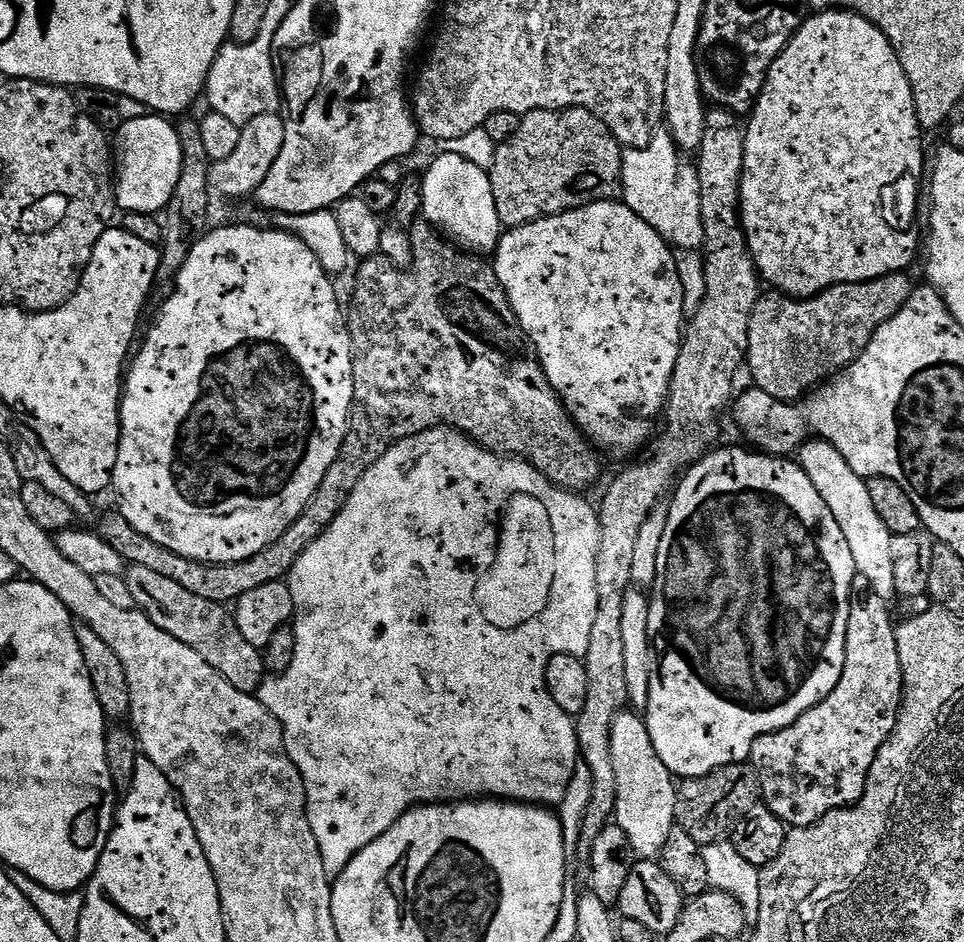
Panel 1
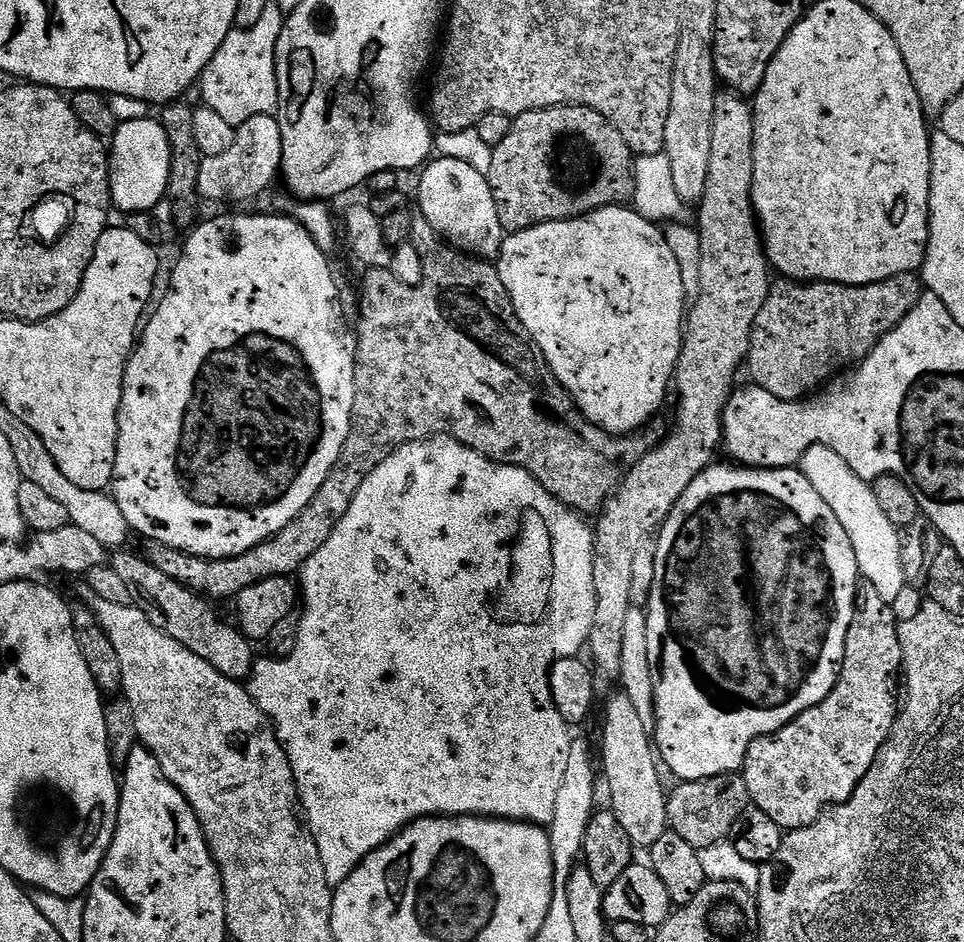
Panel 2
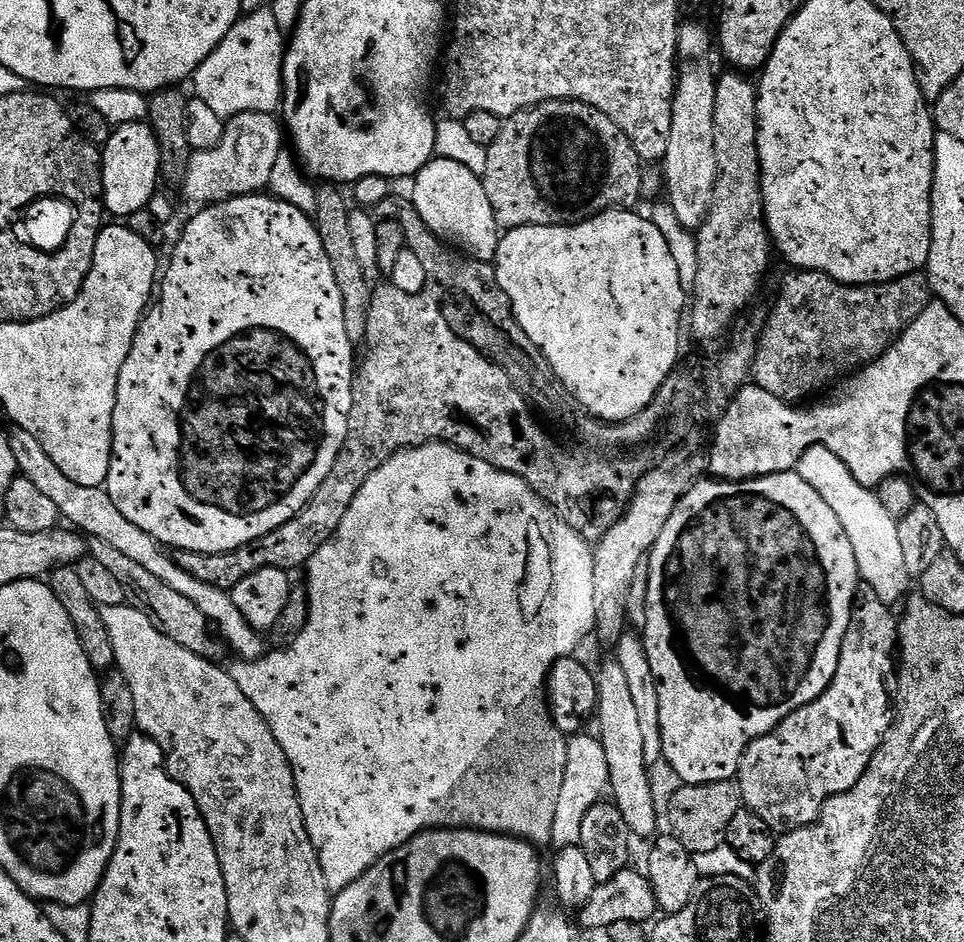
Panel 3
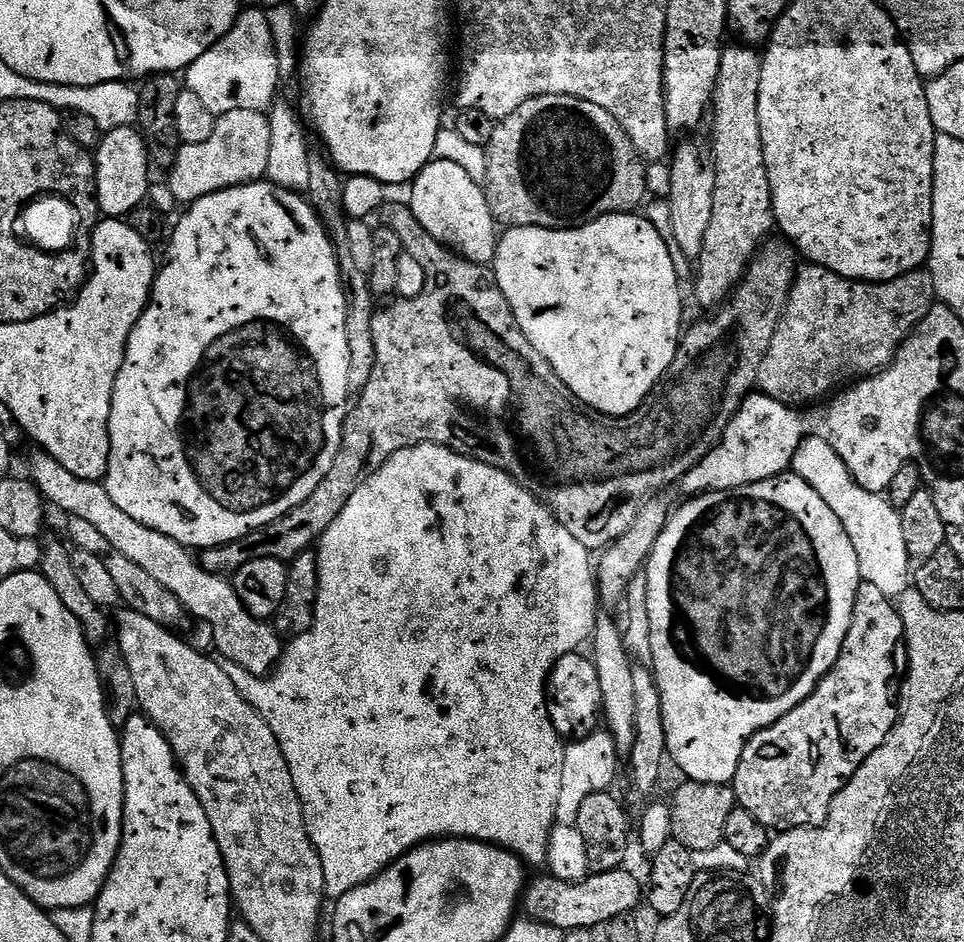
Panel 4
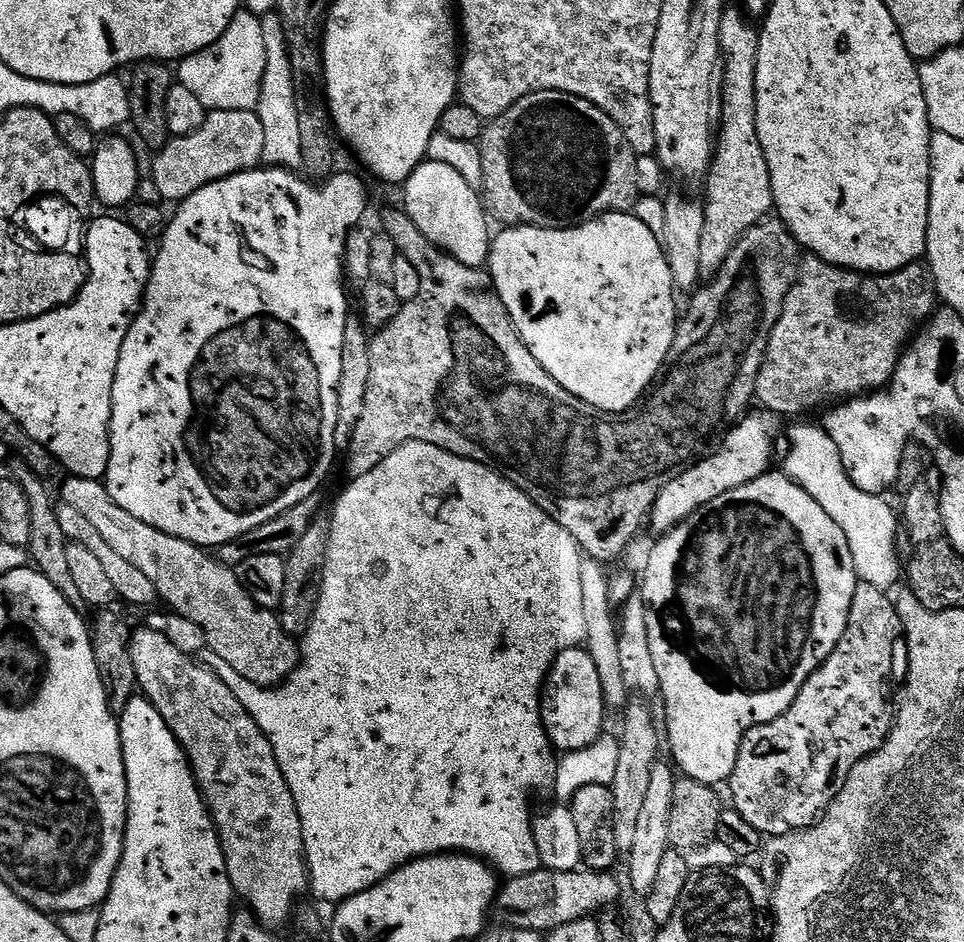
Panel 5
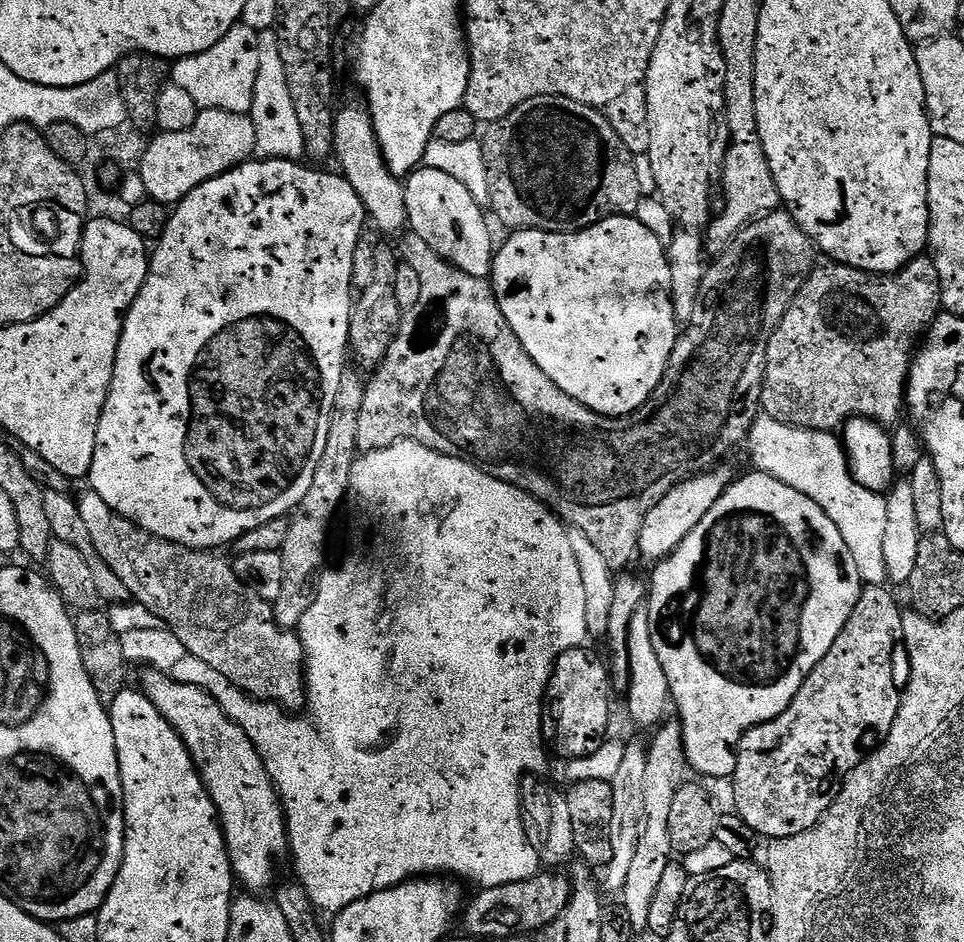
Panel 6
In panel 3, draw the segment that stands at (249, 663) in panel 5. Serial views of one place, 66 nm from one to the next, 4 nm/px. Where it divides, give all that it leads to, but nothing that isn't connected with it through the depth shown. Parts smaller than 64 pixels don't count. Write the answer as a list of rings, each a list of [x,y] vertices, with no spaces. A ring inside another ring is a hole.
[[[13,427],[11,431],[8,441],[10,450],[14,450],[14,462],[19,475],[34,482],[34,486],[38,486],[42,494],[47,494],[54,501],[54,506],[58,506],[61,517],[72,523],[69,525],[73,529],[79,530],[85,537],[92,540],[106,542],[106,546],[114,546],[114,550],[122,550],[126,558],[134,558],[138,566],[150,570],[150,574],[166,582],[170,590],[178,590],[178,594],[190,598],[190,602],[194,602],[194,606],[198,606],[198,610],[202,610],[202,614],[206,614],[208,621],[218,629],[223,643],[231,651],[232,648],[236,651],[235,655],[239,659],[260,660],[263,658],[266,654],[265,637],[257,632],[254,626],[250,626],[246,618],[242,618],[238,606],[234,606],[231,595],[225,589],[210,586],[210,582],[198,582],[194,574],[186,574],[186,570],[178,566],[175,555],[165,545],[159,544],[150,534],[146,534],[146,530],[138,530],[138,526],[134,526],[134,522],[130,522],[130,518],[126,518],[126,514],[122,514],[122,510],[114,506],[114,502],[108,497],[104,488],[78,486],[78,482],[70,482],[70,478],[66,478],[66,474],[62,474],[62,470],[58,470],[58,466],[50,462],[50,454],[42,450],[42,442],[38,442],[34,434],[26,434],[26,430],[17,427]]]

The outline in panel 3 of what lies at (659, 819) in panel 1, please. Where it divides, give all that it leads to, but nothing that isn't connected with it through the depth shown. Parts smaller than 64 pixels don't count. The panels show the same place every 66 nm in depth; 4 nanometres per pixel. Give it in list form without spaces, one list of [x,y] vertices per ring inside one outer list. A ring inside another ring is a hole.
[[[609,658],[604,665],[594,672],[596,678],[596,711],[595,723],[600,723],[598,737],[606,752],[609,778],[607,787],[612,792],[611,799],[622,810],[622,818],[626,818],[626,826],[630,826],[633,837],[657,835],[656,829],[656,796],[652,793],[652,780],[648,777],[650,765],[644,761],[645,744],[642,742],[637,704],[630,691],[626,673],[615,658]]]

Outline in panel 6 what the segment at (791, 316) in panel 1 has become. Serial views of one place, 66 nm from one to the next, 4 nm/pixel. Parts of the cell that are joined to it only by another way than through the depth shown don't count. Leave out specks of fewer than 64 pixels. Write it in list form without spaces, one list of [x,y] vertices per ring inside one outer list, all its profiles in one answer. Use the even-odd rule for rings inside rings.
[[[921,254],[909,264],[896,272],[885,272],[877,274],[874,272],[863,272],[852,268],[849,264],[840,264],[836,260],[825,259],[813,267],[812,273],[806,278],[802,290],[794,298],[794,302],[786,310],[782,322],[774,330],[774,334],[768,343],[766,350],[766,366],[764,367],[764,385],[762,386],[762,398],[760,407],[763,415],[774,418],[778,422],[788,424],[791,428],[809,428],[815,432],[831,432],[843,429],[850,420],[863,418],[875,420],[881,426],[895,425],[896,419],[906,408],[906,389],[908,387],[908,371],[912,368],[912,357],[921,343],[922,337],[927,333],[928,327],[934,323],[942,311],[942,286],[938,278],[936,264],[931,255]]]

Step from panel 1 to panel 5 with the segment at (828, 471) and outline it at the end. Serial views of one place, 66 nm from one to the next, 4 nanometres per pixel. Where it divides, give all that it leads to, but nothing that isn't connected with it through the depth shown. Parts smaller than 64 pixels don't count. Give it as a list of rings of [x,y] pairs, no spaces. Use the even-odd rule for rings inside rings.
[[[800,424],[788,432],[788,453],[782,465],[784,475],[789,476],[838,526],[842,526],[842,534],[846,534],[846,542],[850,542],[850,554],[854,554],[854,570],[859,583],[878,586],[892,590],[896,579],[902,576],[902,560],[896,557],[896,526],[898,530],[898,512],[884,501],[883,495],[866,494],[866,490],[858,490],[854,482],[846,474],[842,458],[838,454],[838,446],[829,438],[823,427],[812,424]]]

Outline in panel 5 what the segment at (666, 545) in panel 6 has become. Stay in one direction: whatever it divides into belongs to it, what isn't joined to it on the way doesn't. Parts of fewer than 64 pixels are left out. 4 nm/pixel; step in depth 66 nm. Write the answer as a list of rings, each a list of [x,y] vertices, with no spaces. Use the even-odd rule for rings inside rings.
[[[756,410],[745,415],[739,424],[735,424],[724,435],[712,455],[696,461],[681,476],[668,481],[652,507],[650,528],[652,524],[656,534],[670,532],[683,520],[693,516],[699,508],[705,508],[707,504],[714,502],[714,498],[722,498],[722,494],[730,490],[738,490],[738,486],[746,486],[746,482],[754,482],[759,476],[769,471],[773,467],[772,451],[776,448],[775,422],[777,423],[764,410]]]

